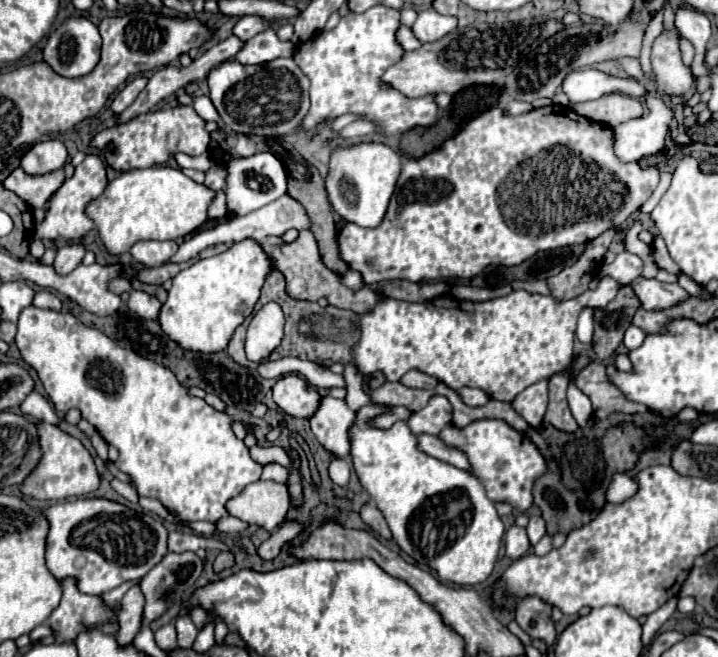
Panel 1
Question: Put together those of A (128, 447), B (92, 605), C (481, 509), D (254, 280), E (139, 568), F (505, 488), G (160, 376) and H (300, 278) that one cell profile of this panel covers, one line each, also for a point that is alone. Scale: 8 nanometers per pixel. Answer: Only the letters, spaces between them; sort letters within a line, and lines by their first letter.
A G
B
C
D
E
F
H

